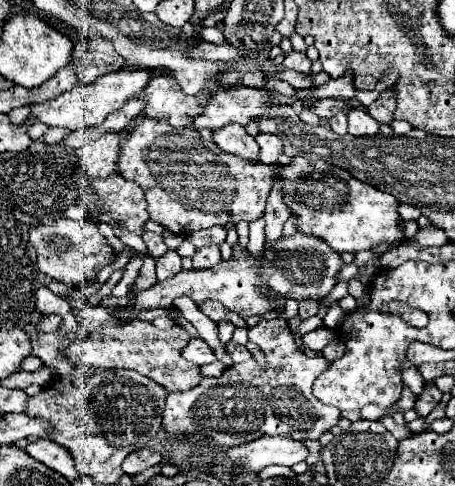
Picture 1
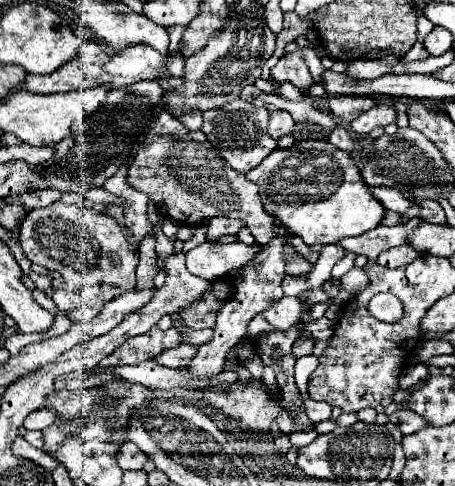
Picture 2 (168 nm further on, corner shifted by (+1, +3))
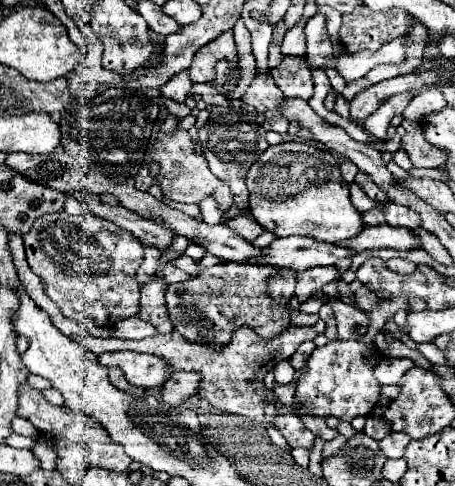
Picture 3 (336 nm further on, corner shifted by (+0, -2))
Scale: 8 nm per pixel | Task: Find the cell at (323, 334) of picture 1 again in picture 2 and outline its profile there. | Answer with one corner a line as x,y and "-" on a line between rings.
299,338
293,346
295,346
293,354
299,358
299,356
305,356
305,354
311,354
311,350
315,346
315,340
313,338

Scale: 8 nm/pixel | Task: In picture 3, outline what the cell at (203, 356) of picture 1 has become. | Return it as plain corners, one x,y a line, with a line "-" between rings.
104,351
96,355
96,359
102,367
120,367
126,381
132,385
160,387
168,379
166,363
154,355
134,351

